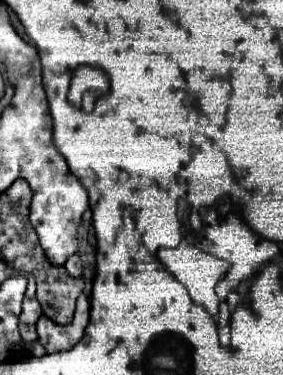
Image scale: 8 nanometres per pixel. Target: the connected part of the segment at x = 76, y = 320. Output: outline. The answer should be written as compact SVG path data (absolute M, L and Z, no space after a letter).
M81 296L71 324L59 326L51 322L47 316L41 316L37 320L37 336L47 352L67 350L67 348L73 348L81 340L87 322L89 322L89 302L85 296Z

